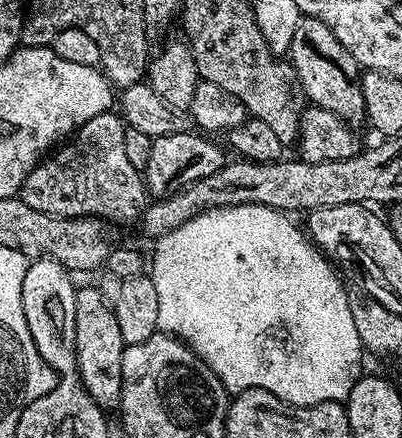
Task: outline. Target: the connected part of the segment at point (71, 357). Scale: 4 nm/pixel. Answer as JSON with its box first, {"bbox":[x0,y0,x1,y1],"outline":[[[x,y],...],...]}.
{"bbox":[22,258,78,378],"outline":[[[38,258],[29,265],[26,280],[22,282],[22,304],[30,334],[42,360],[56,371],[59,378],[70,378],[66,376],[66,368],[72,368],[76,363],[74,304],[78,286],[77,283],[72,283],[72,278],[69,270],[54,259]]]}

